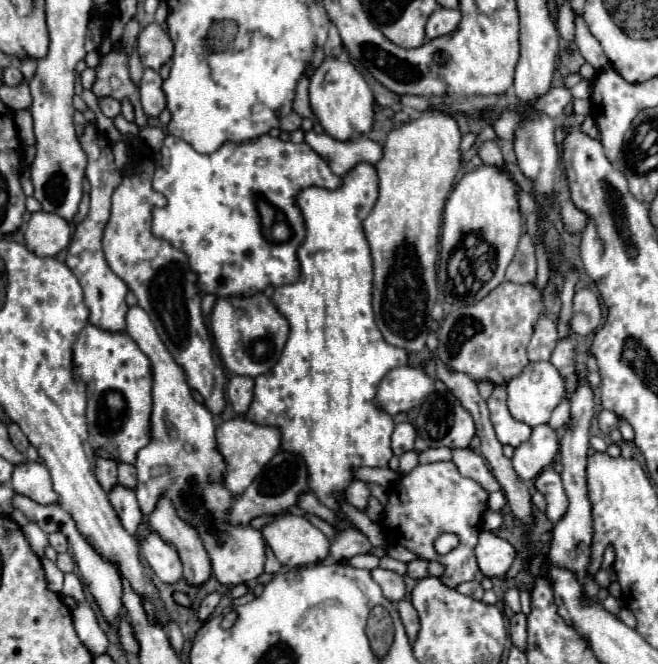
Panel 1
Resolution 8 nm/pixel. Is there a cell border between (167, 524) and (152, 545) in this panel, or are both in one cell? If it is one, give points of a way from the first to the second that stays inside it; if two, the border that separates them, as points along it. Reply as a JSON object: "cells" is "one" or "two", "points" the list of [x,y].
{"cells":"two","points":[[150,531],[158,533],[158,535],[168,545],[174,547],[176,553],[178,553],[180,561],[182,562],[183,580]]}

